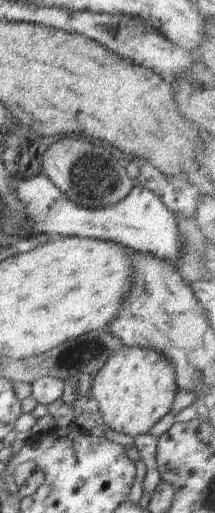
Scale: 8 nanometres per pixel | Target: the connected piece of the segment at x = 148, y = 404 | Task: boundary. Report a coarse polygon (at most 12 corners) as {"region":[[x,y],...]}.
{"region":[[121,346],[91,377],[104,424],[131,438],[171,412],[173,364]]}

